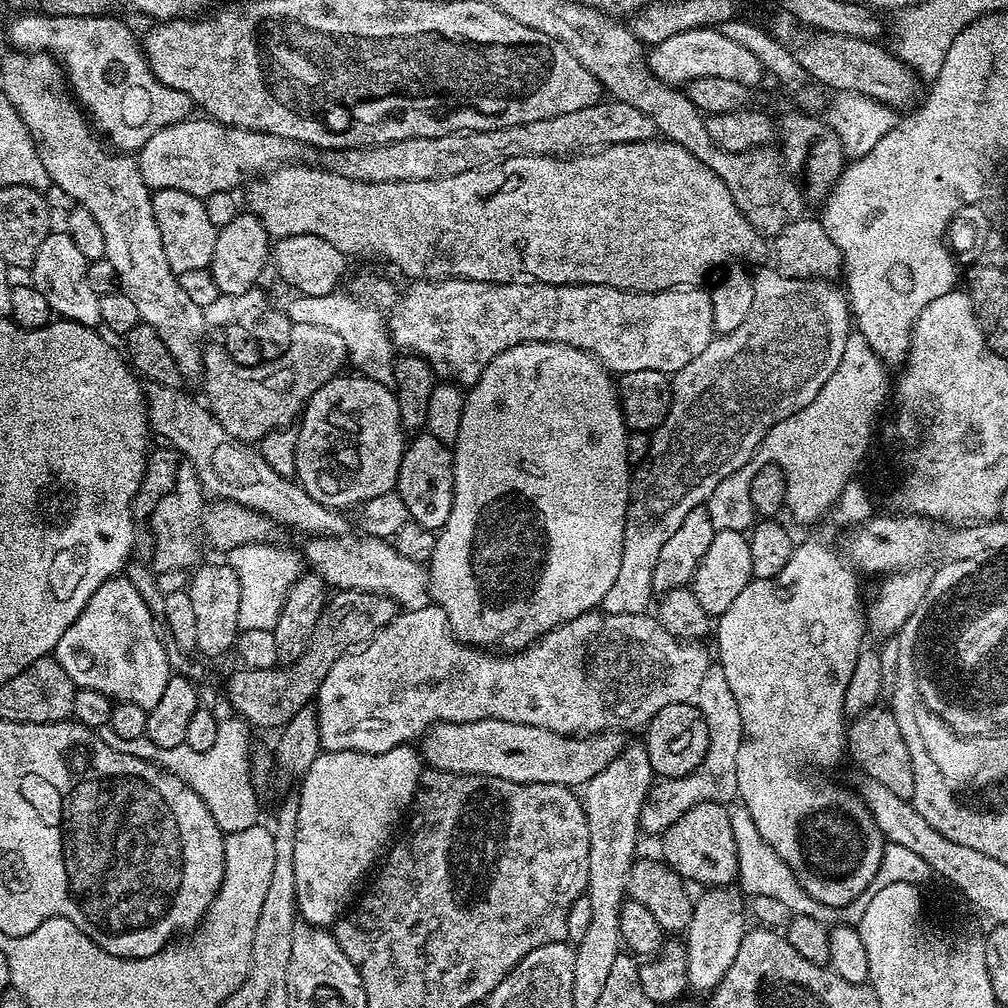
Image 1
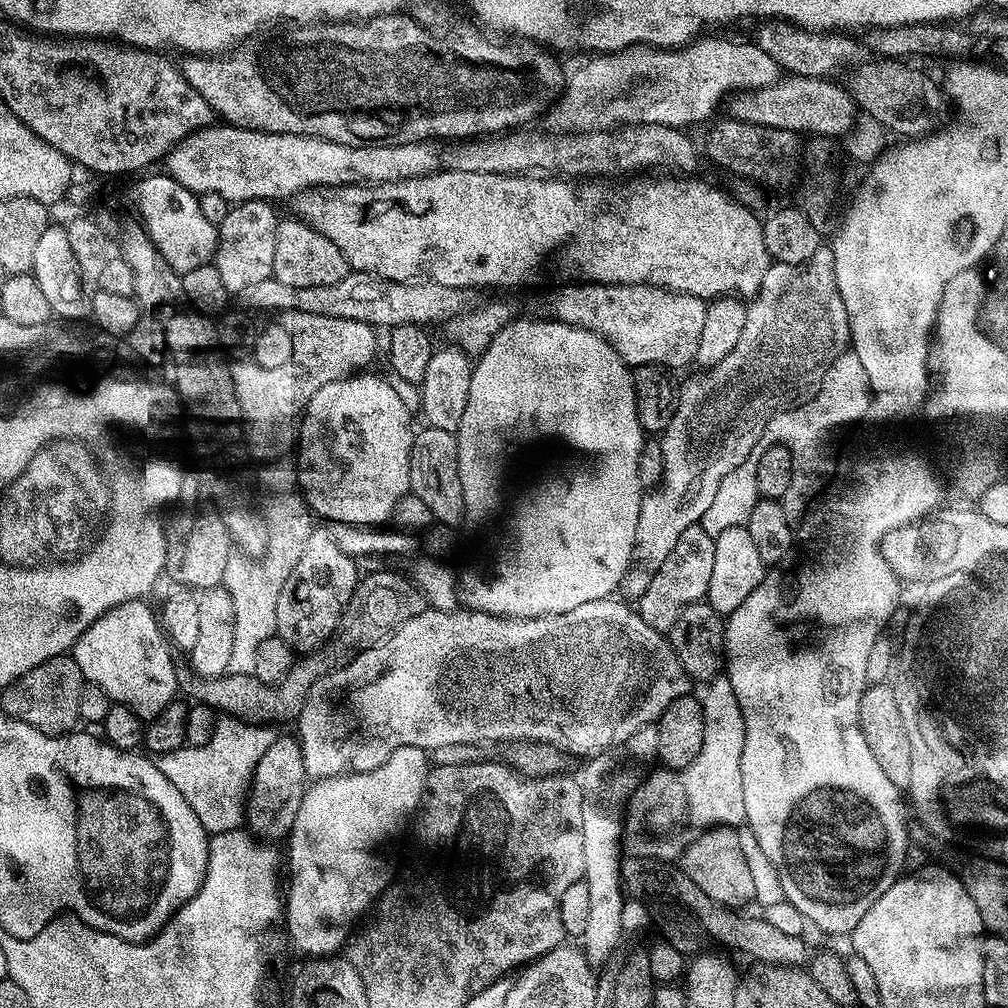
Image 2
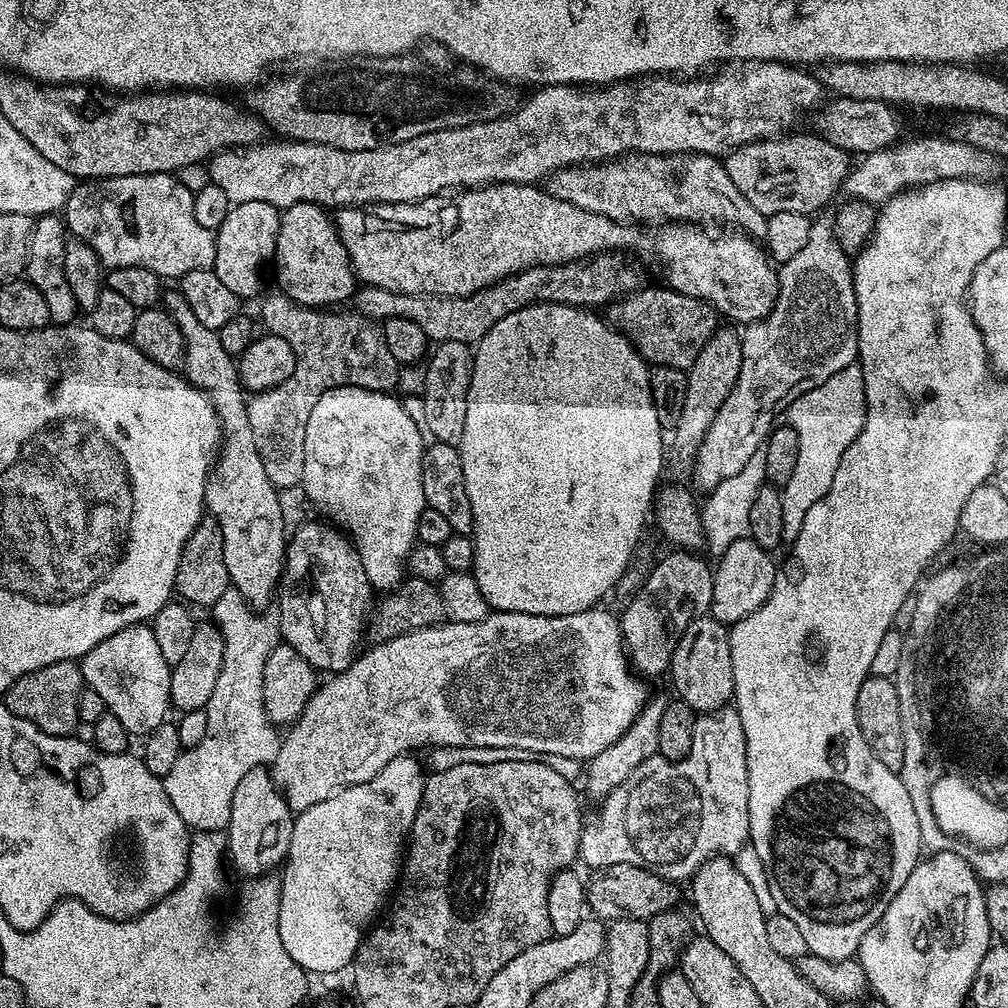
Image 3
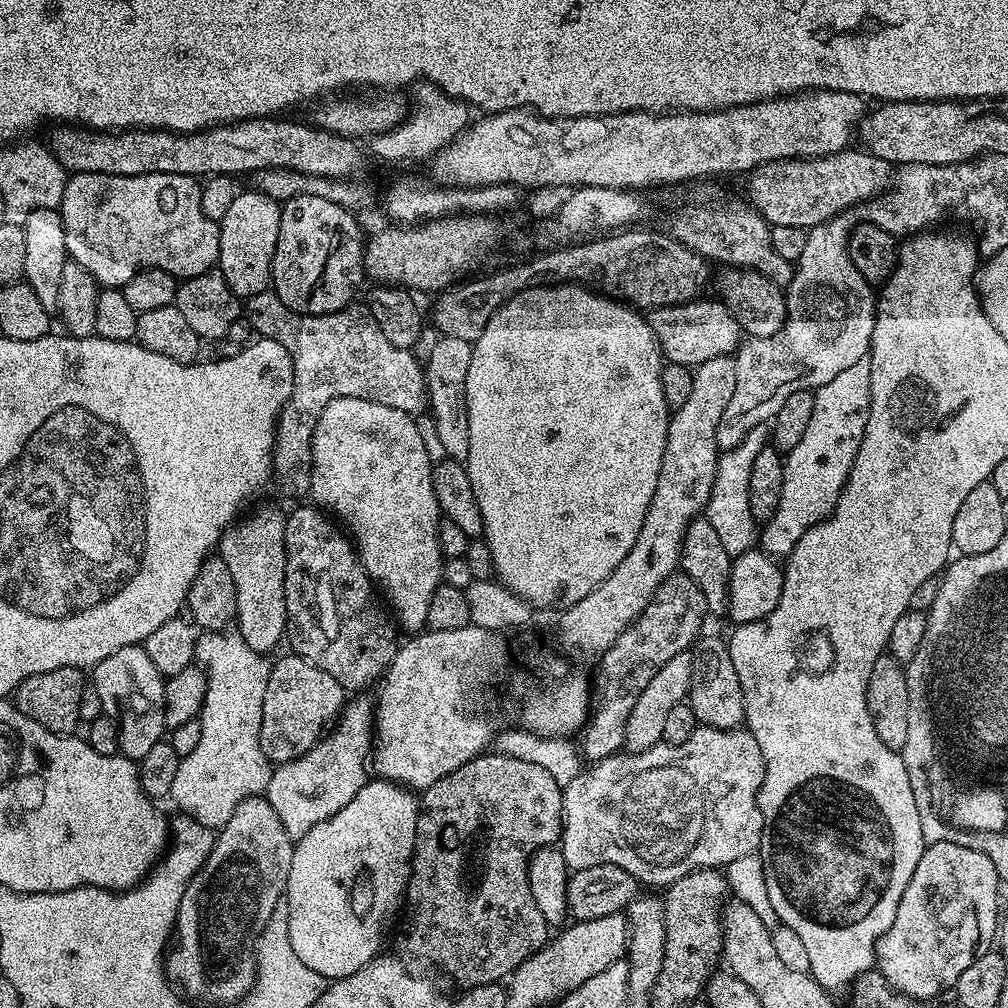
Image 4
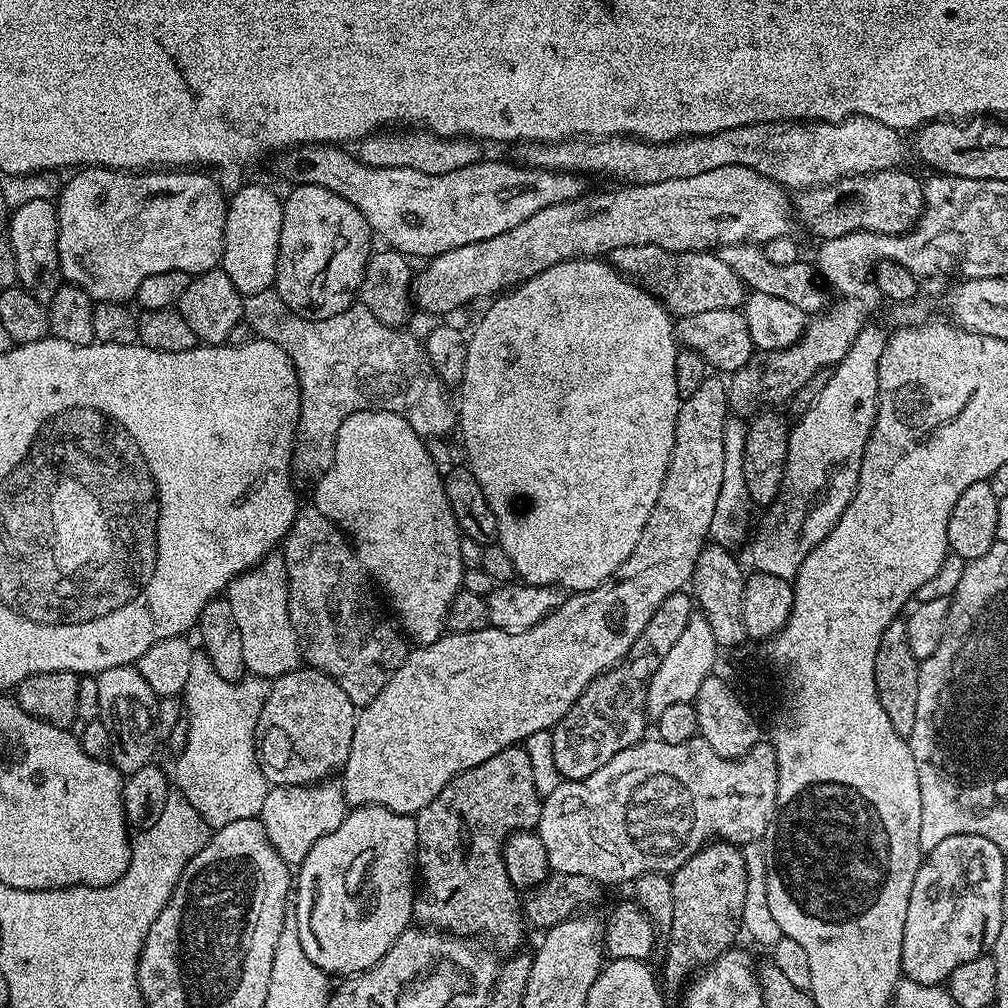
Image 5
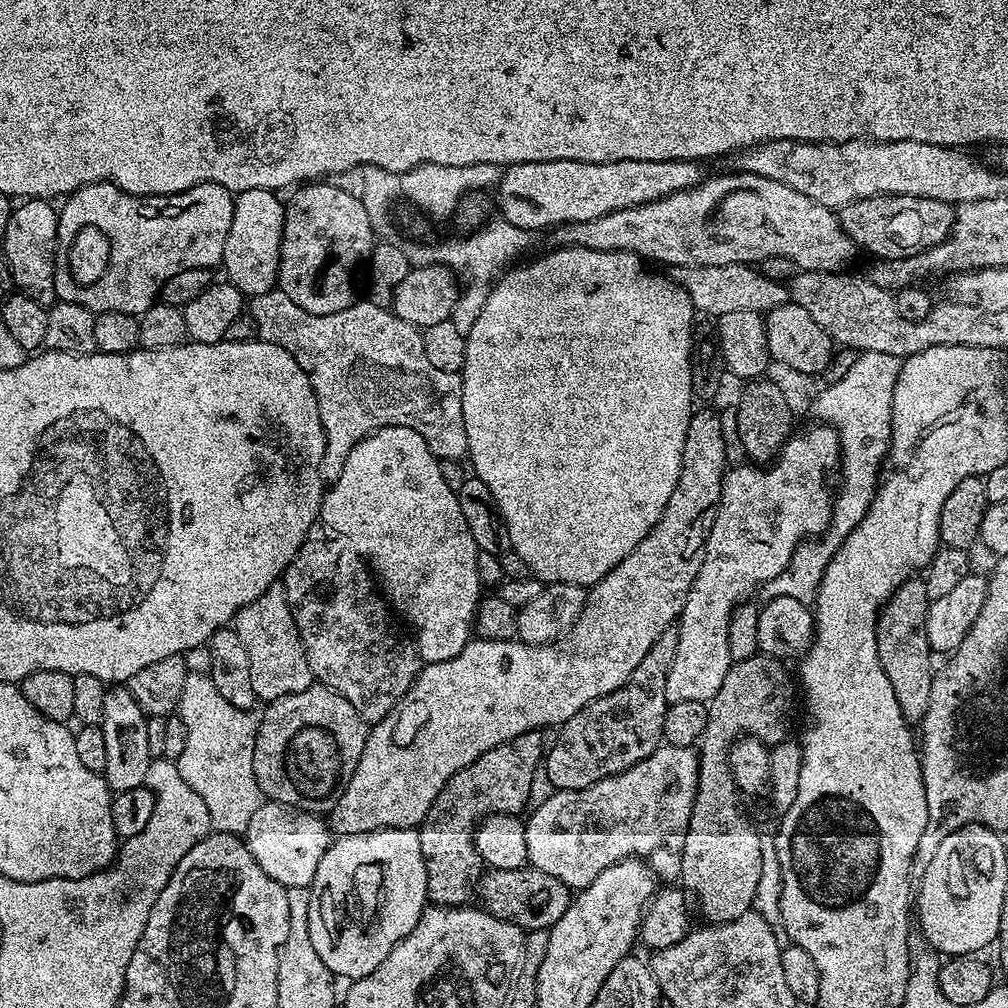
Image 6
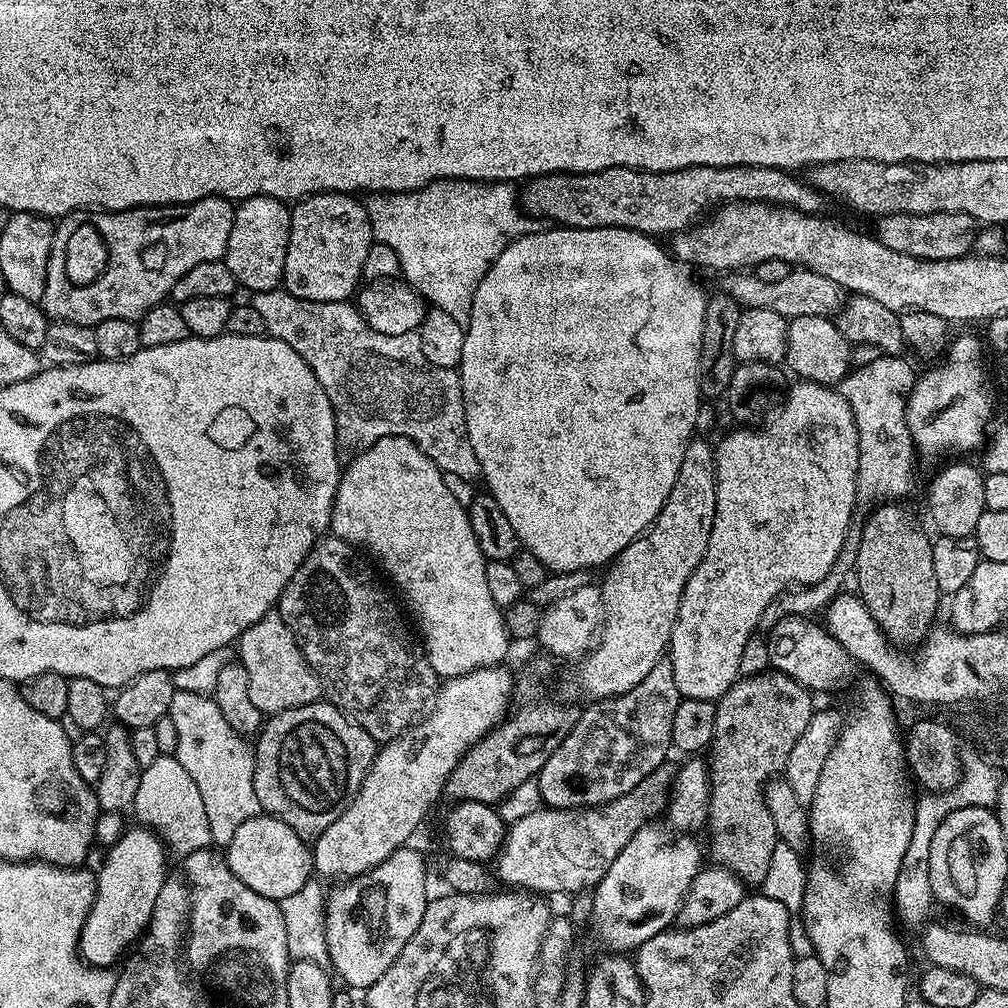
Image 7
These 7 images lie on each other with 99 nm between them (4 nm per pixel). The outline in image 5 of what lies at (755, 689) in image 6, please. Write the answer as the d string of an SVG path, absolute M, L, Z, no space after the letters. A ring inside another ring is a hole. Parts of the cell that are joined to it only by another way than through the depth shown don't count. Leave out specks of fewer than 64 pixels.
M712 841L711 844L704 846L702 851L690 858L689 862L684 863L679 870L672 875L671 889L673 891L673 921L671 928L666 934L666 940L668 940L668 948L666 950L666 966L664 968L664 976L662 972L663 981L669 984L670 987L676 988L681 983L681 986L685 983L685 980L699 967L706 966L721 956L724 952L727 952L731 947L735 945L737 934L740 934L743 924L741 922L742 909L745 906L746 898L746 870L745 870L745 858L743 851L734 844L726 843L724 841Z

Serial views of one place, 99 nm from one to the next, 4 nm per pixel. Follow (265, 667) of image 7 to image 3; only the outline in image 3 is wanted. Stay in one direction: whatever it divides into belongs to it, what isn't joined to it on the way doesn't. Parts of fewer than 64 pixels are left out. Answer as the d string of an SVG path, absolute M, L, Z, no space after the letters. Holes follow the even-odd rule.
M179 290L165 291L162 296L164 311L178 322L178 330L182 330L182 338L186 342L186 362L182 372L188 383L199 388L208 396L214 406L216 417L220 420L222 443L219 453L208 474L208 489L204 495L204 503L211 519L218 522L222 530L222 558L226 558L226 570L231 587L238 589L242 598L257 610L264 610L273 603L280 586L280 577L284 574L284 557L286 555L286 531L284 532L284 508L280 505L281 493L270 482L270 474L266 474L266 466L262 466L262 458L258 454L258 446L254 446L254 430L248 425L248 400L245 389L240 383L240 370L237 361L226 350L222 350L220 333L206 330L202 322L186 306L186 298L182 298Z

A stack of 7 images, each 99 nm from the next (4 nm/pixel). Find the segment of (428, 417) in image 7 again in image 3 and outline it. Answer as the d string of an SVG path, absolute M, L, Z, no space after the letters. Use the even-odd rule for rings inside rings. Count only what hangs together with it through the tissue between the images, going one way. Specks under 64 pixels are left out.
M275 294L265 300L262 316L272 320L274 334L286 338L294 352L295 366L290 370L286 382L277 388L268 388L264 392L255 393L248 400L248 425L254 430L254 446L258 446L258 454L262 458L262 466L266 466L266 474L270 474L270 482L277 490L303 485L304 467L306 466L306 422L310 422L310 410L318 403L318 398L331 388L354 386L375 392L393 391L392 387L400 380L401 365L397 364L394 354L390 354L390 346L386 346L381 325L377 321L361 316L359 311L340 312L344 310L317 310L295 304L290 297Z

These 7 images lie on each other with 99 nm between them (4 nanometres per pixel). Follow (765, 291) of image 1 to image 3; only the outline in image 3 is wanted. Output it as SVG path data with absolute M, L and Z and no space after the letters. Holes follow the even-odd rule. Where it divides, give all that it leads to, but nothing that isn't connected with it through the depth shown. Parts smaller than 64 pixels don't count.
M820 214L812 220L806 246L802 246L794 258L779 265L778 298L766 319L743 329L742 370L738 370L738 382L734 382L734 390L730 390L726 402L722 402L722 410L718 410L714 422L710 422L710 430L706 430L706 438L702 438L702 446L696 451L690 480L702 493L710 493L723 479L738 474L750 456L765 447L779 412L781 415L799 396L822 386L826 378L857 361L858 306L852 270L846 270L844 280L844 263L849 259L849 253L843 252L838 246L838 238L834 238L831 219Z

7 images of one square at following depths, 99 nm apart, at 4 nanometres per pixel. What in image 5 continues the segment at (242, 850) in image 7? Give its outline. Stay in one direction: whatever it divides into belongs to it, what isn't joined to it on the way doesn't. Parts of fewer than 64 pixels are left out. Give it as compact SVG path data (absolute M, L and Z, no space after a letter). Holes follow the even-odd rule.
M317 782L269 787L258 818L266 830L266 838L270 838L270 846L274 846L290 866L298 866L306 854L310 854L310 846L314 846L318 838L326 838L326 834L342 826L345 815L344 790L339 783Z

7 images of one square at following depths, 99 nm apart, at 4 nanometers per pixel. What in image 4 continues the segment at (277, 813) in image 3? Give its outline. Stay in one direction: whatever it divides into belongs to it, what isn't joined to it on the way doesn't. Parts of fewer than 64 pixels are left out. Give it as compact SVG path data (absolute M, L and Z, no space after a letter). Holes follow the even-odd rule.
M264 794L248 796L238 802L238 810L230 814L230 822L226 822L226 826L216 832L216 841L206 862L200 867L198 874L190 878L186 894L182 894L176 927L166 952L166 975L189 1001L192 999L201 1000L204 1004L236 1006L250 991L256 979L256 939L262 934L266 922L270 920L270 914L285 895L293 847L290 834L286 834L286 828L279 821L278 814L274 814L274 806L270 806L268 797Z

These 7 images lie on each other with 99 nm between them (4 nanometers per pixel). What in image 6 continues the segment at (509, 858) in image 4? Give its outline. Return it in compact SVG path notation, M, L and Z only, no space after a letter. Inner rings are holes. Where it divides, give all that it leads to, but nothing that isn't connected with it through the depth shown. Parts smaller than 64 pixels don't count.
M539 731L518 734L510 742L502 742L502 746L494 746L494 750L486 750L482 758L470 762L434 798L434 806L426 814L426 818L420 823L418 829L422 842L422 858L426 862L426 882L428 883L428 898L433 905L445 908L459 908L467 905L468 900L477 895L478 885L482 877L482 861L476 849L476 826L485 816L498 814L510 814L515 816L523 813L530 798L530 786L534 779L534 772L542 764L542 757L546 748Z

